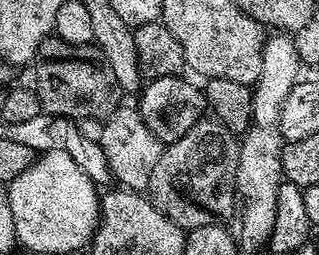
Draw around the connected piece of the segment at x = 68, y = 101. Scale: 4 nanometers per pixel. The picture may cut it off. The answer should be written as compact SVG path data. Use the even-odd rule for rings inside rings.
M47 38L38 47L38 55L32 61L33 68L34 84L32 84L32 88L37 93L41 111L47 117L63 116L75 122L84 120L98 120L102 122L120 107L120 100L118 100L120 89L116 82L116 74L112 74L112 66L108 66L104 54L94 44L76 46L57 38Z

